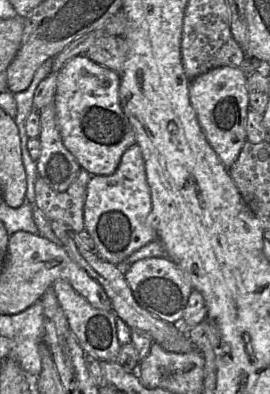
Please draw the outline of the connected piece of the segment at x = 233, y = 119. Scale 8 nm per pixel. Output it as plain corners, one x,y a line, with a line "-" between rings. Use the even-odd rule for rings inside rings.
236,66
213,68
189,82
189,99
206,140
226,168
230,168
246,142
249,109
247,74

